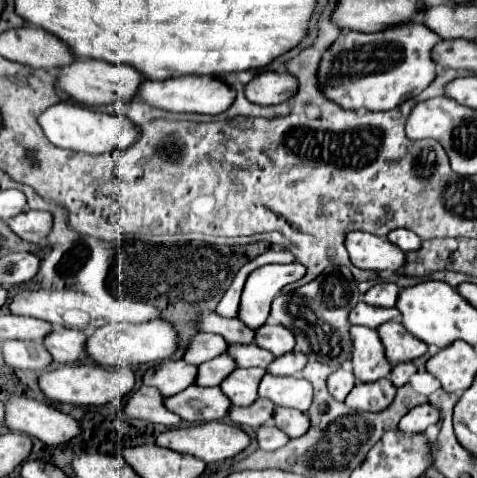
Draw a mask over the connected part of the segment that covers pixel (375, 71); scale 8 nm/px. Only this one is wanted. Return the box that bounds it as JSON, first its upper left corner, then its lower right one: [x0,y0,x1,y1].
[319,23,441,111]

